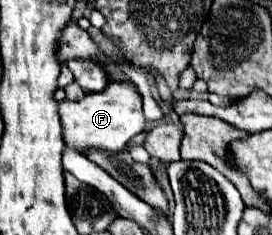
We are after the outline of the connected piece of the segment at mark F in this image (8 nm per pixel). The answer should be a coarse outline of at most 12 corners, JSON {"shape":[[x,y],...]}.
{"shape":[[134,85],[60,101],[68,149],[118,153],[144,131]]}

